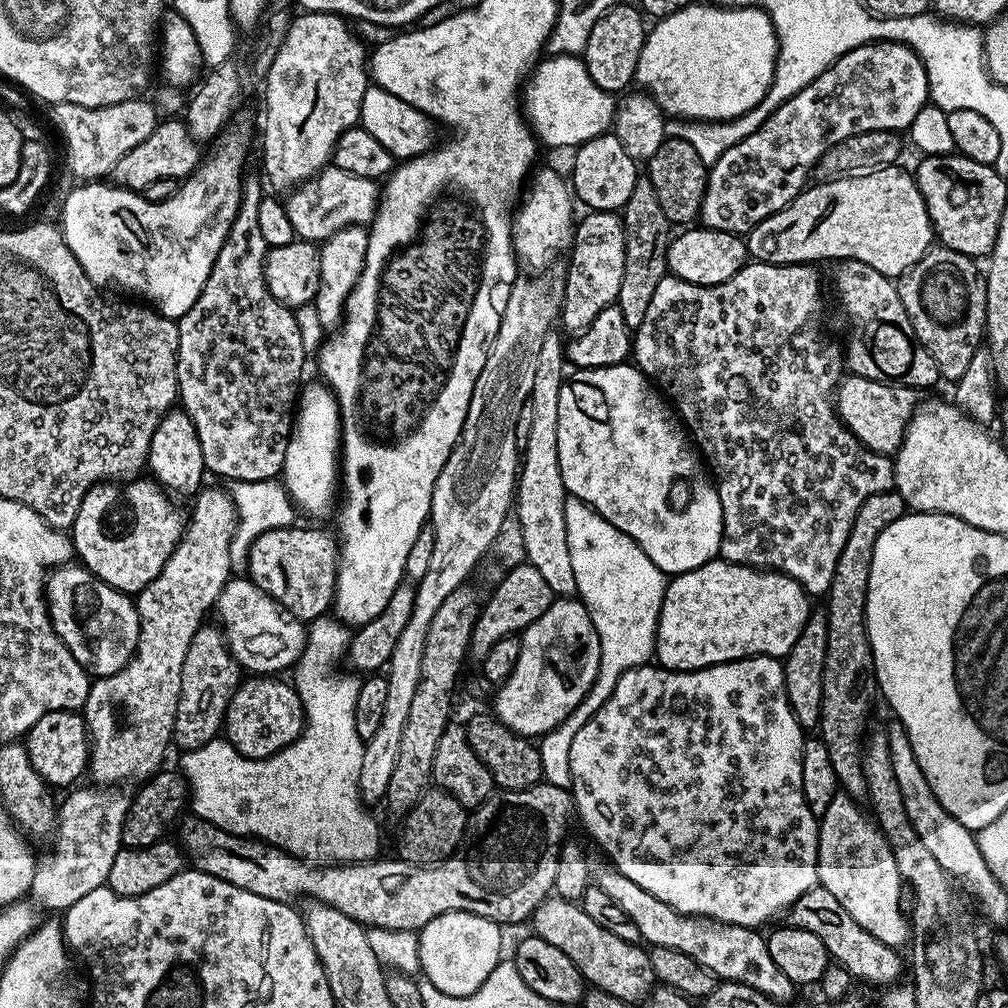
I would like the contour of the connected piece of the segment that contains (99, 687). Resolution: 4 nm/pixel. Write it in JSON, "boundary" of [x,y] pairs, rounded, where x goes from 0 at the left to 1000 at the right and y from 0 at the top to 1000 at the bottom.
{"boundary":[[[199,483],[193,489],[190,500],[190,516],[183,521],[179,539],[169,550],[165,562],[134,592],[133,598],[139,614],[139,636],[135,647],[117,665],[117,669],[101,671],[90,676],[87,691],[81,703],[83,718],[87,721],[89,745],[87,748],[87,766],[99,780],[119,780],[122,774],[135,773],[142,776],[160,765],[163,745],[172,737],[171,721],[175,711],[175,701],[181,681],[181,657],[185,645],[188,642],[188,633],[203,618],[202,607],[211,606],[218,594],[222,578],[231,570],[230,532],[234,529],[234,503],[229,491],[218,484]]]}

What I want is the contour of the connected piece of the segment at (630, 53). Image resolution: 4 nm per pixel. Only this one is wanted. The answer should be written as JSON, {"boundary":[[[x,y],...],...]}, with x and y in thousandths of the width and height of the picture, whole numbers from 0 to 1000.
{"boundary":[[[617,2],[601,14],[597,14],[597,18],[589,22],[585,38],[581,38],[577,59],[585,77],[589,77],[589,81],[598,91],[618,92],[623,87],[622,83],[626,84],[631,77],[631,66],[635,61],[641,35],[641,16],[630,3],[627,4]]]}

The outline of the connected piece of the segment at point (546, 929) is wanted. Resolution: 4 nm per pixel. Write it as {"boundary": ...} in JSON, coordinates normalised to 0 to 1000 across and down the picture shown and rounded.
{"boundary":[[[551,887],[545,888],[528,904],[527,917],[527,924],[534,931],[558,942],[558,946],[562,946],[562,950],[573,958],[586,979],[601,982],[609,986],[609,990],[617,990],[617,994],[624,998],[631,998],[634,992],[642,993],[648,980],[652,979],[653,973],[649,958],[645,958],[643,944],[635,937],[621,935],[621,931],[613,931],[613,927],[605,927],[605,923],[593,919],[593,915],[589,915],[589,911],[585,911],[574,896],[560,893]]]}

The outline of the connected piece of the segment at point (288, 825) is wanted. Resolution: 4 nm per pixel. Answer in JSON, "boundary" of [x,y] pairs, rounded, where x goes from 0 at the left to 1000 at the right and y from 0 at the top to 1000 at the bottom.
{"boundary":[[[318,613],[309,616],[308,622],[304,627],[304,638],[302,648],[292,660],[294,675],[292,682],[294,688],[298,689],[298,695],[302,701],[302,723],[298,731],[288,740],[281,742],[279,746],[273,746],[271,750],[266,750],[263,754],[243,754],[234,748],[234,743],[221,733],[209,734],[204,740],[200,740],[191,746],[183,746],[180,749],[178,765],[184,774],[187,775],[188,783],[188,802],[194,805],[193,809],[199,813],[208,815],[217,821],[223,821],[226,825],[234,825],[237,829],[252,829],[264,834],[266,837],[273,837],[275,841],[289,845],[290,848],[301,851],[307,855],[328,855],[330,857],[352,857],[354,855],[364,855],[374,848],[377,841],[377,821],[373,818],[373,813],[368,810],[366,803],[360,794],[357,793],[357,777],[355,768],[359,764],[359,748],[361,747],[362,735],[357,733],[355,724],[351,724],[351,696],[355,696],[355,685],[359,675],[356,670],[336,671],[333,668],[333,658],[339,655],[343,644],[347,638],[347,627],[344,622],[330,617],[328,614]]]}

